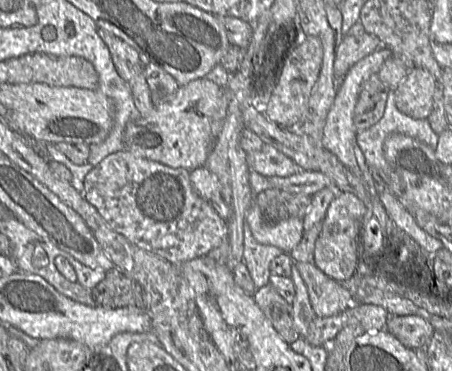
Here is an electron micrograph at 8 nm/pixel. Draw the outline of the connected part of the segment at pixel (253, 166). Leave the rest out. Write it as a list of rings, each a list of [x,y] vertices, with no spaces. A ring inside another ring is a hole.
[[[264,143],[259,151],[246,155],[246,162],[251,171],[265,177],[287,177],[299,170],[290,158]]]

